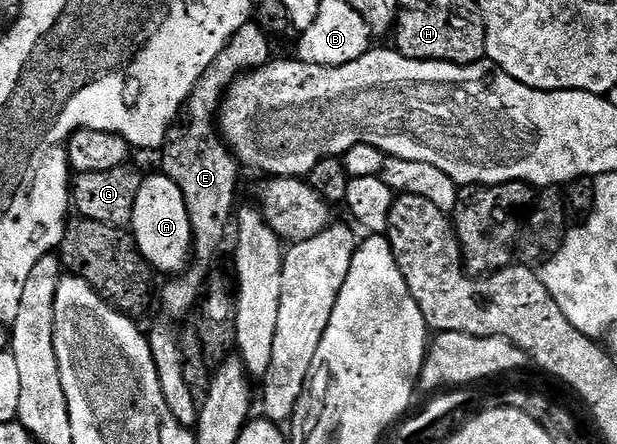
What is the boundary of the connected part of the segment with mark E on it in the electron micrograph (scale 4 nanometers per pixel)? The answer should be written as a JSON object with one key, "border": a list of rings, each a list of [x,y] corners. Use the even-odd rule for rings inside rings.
{"border":[[[248,20],[231,37],[229,44],[225,44],[223,51],[213,60],[213,64],[209,64],[207,71],[199,77],[198,84],[187,97],[185,113],[181,118],[184,126],[172,125],[161,147],[162,173],[171,178],[173,184],[177,184],[177,188],[181,188],[187,205],[194,261],[214,260],[215,253],[223,246],[227,225],[230,222],[232,225],[233,215],[237,210],[235,189],[239,186],[241,166],[217,129],[217,115],[223,96],[240,74],[255,70],[272,61],[272,58],[271,42],[267,39],[266,32],[255,23],[255,20]]]}

